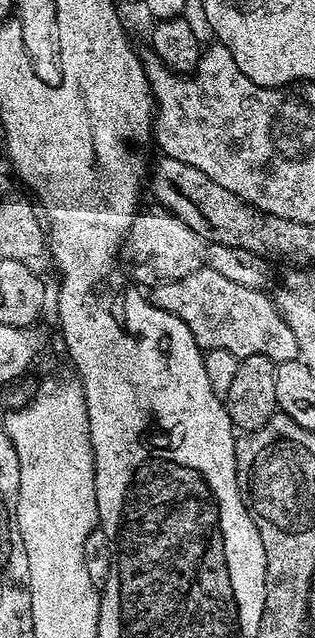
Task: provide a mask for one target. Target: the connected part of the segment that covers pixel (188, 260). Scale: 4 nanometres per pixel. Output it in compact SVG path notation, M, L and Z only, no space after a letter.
M154 209L147 212L145 210L140 211L133 218L132 226L129 227L127 233L127 248L129 244L130 258L139 264L151 262L152 266L159 270L160 277L158 279L163 282L166 280L178 280L201 268L205 261L206 241L201 236L195 234L182 219L175 218L174 215L164 210Z

